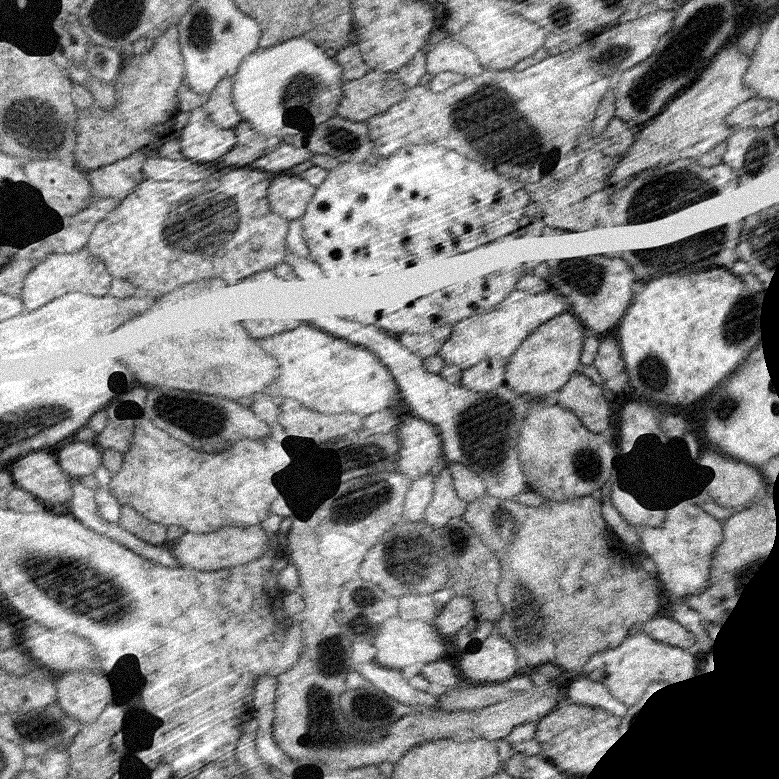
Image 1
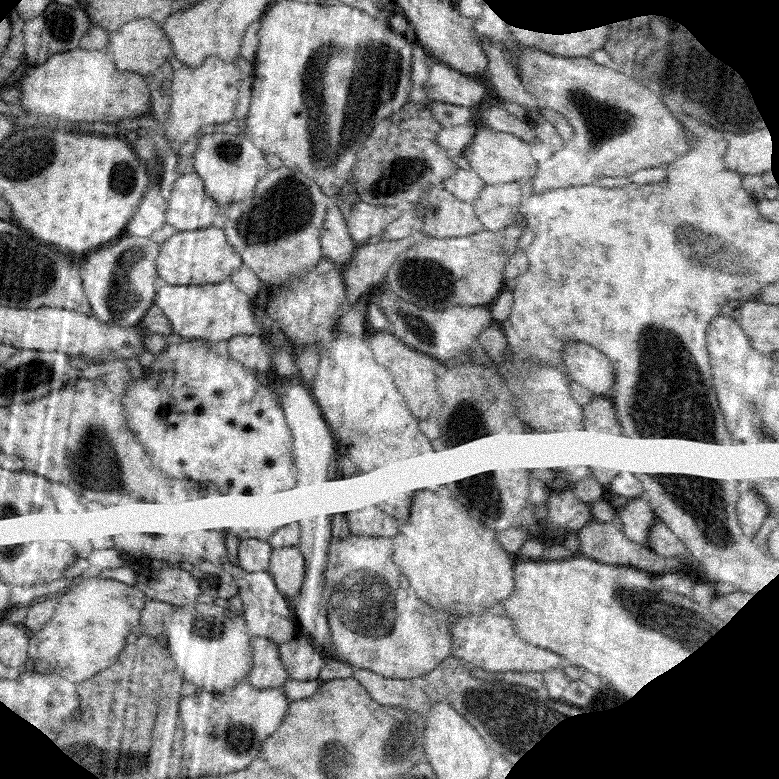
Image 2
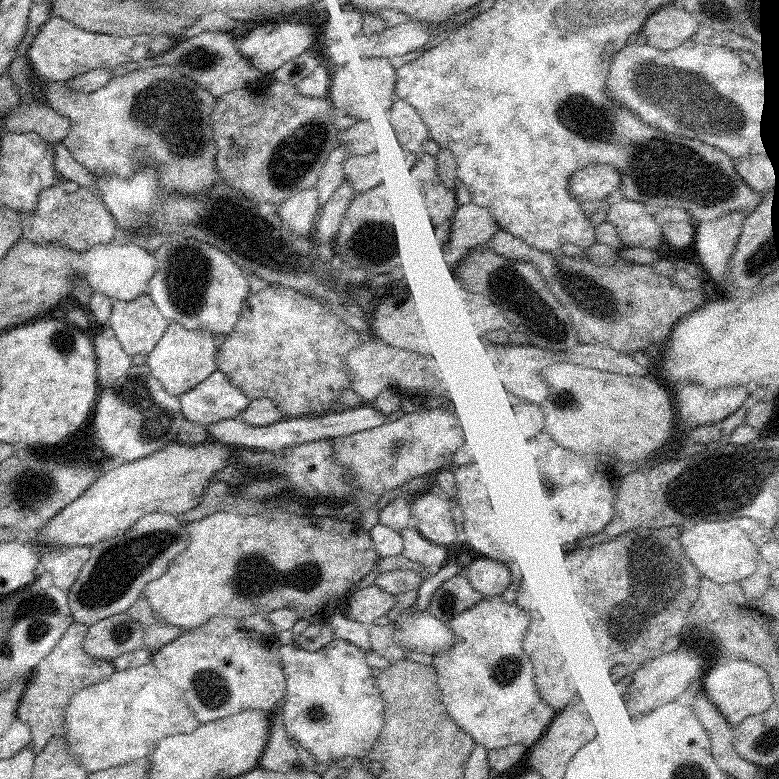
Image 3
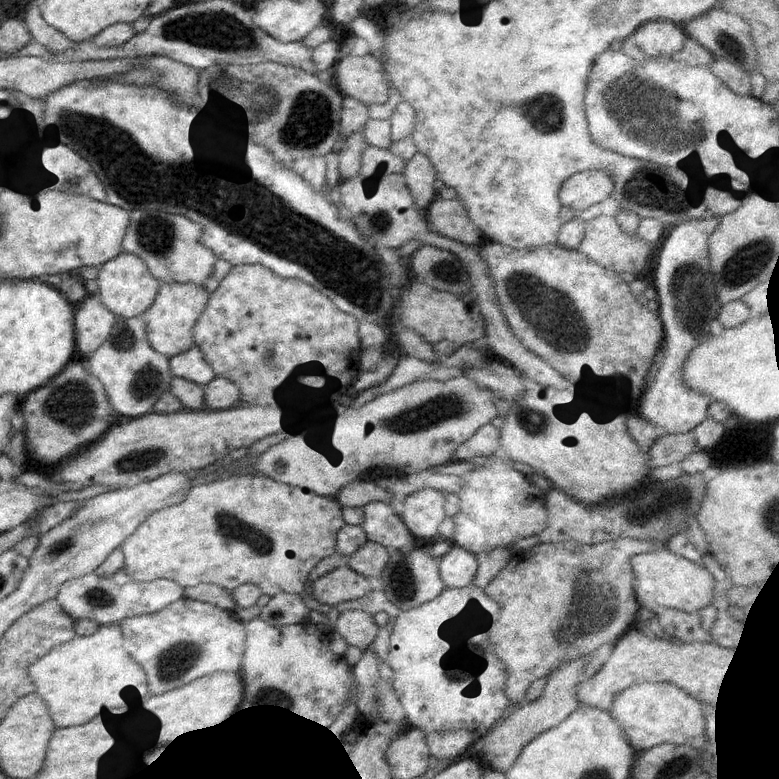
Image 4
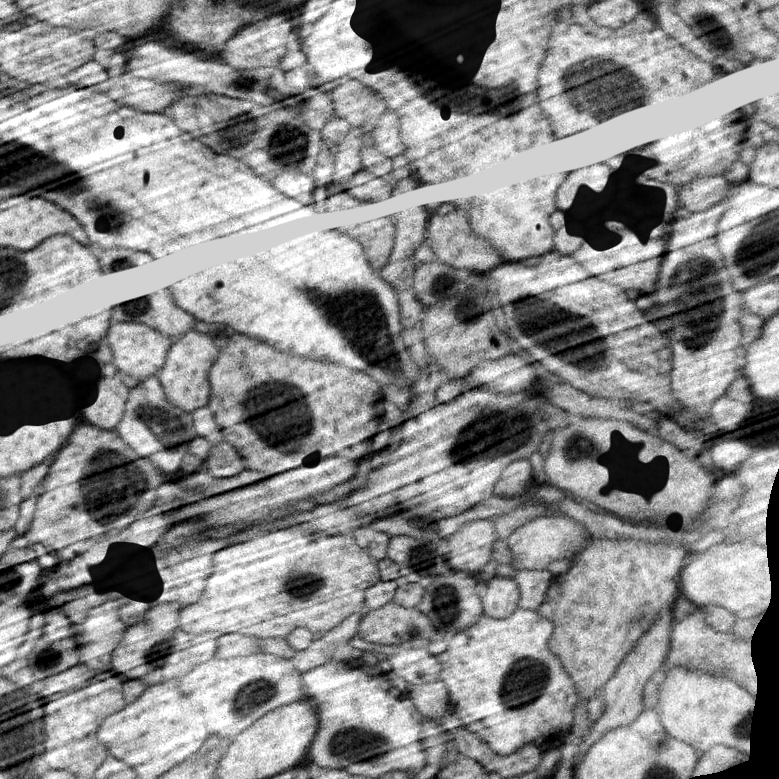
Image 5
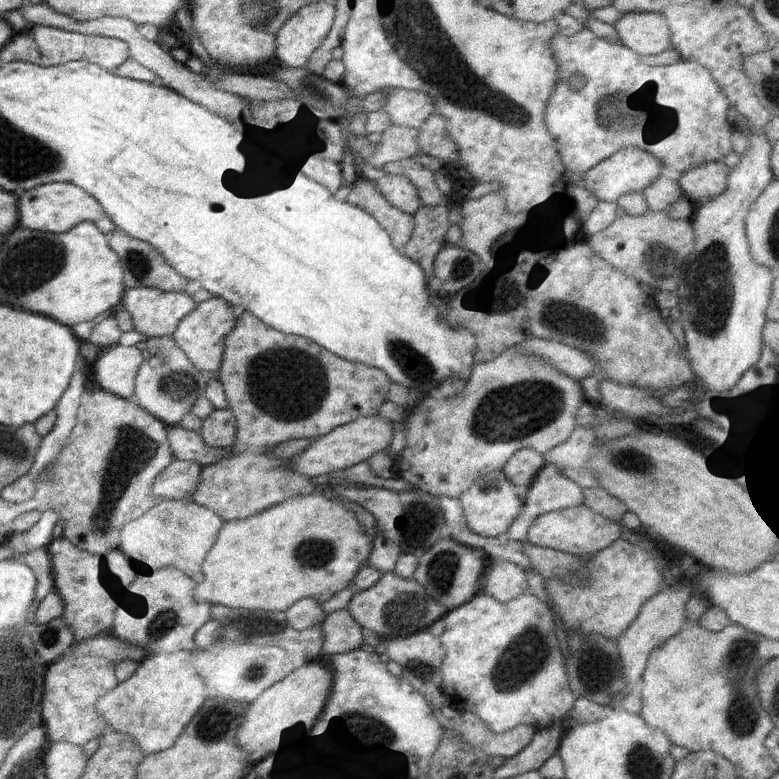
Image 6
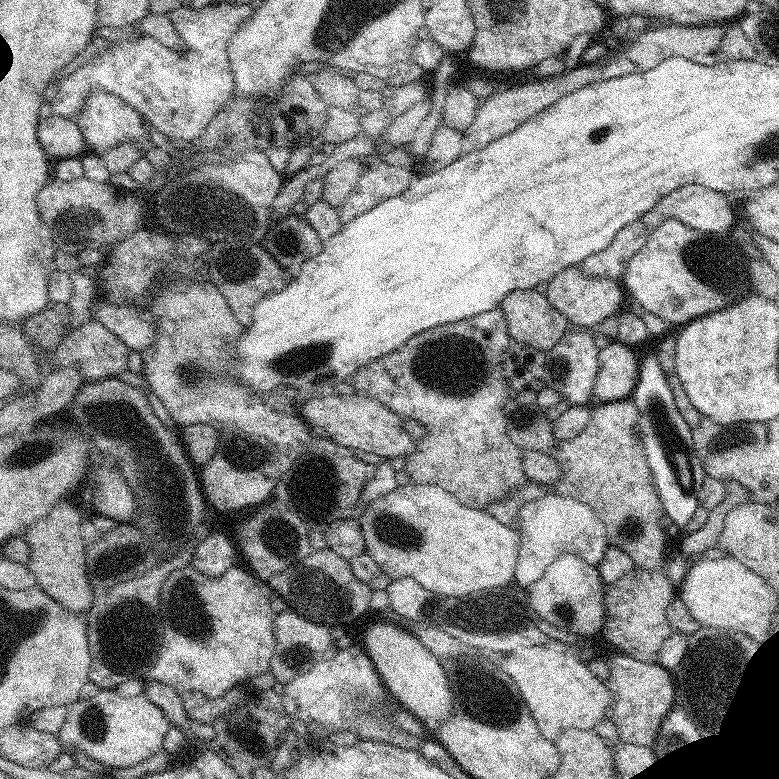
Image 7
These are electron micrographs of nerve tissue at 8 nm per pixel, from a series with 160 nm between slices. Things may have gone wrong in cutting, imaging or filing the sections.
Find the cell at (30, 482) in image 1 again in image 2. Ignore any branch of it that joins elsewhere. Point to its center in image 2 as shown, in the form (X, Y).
(637, 516)

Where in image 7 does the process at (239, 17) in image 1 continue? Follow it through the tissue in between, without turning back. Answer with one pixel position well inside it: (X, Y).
(217, 631)

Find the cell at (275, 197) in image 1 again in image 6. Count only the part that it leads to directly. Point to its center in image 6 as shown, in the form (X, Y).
(491, 505)

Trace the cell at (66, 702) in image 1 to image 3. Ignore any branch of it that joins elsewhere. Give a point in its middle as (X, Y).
(670, 27)

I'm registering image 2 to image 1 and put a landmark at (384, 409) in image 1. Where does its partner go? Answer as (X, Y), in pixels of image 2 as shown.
(339, 327)

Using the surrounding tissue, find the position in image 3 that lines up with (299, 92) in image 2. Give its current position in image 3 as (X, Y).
(144, 172)

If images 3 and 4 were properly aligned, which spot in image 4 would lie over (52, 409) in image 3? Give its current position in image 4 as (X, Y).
(35, 368)

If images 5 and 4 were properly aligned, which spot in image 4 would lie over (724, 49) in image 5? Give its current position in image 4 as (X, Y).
(759, 85)

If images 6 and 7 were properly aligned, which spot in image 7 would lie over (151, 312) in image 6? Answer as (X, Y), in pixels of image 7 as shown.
(595, 310)

